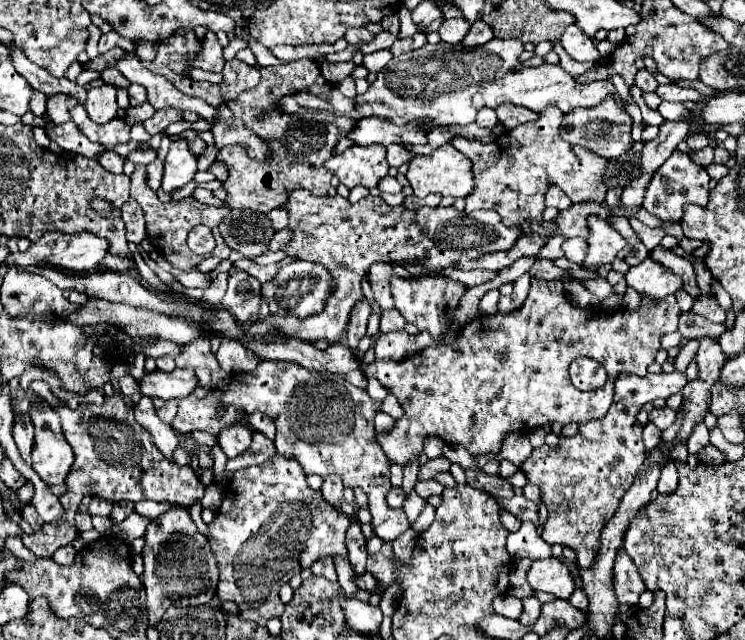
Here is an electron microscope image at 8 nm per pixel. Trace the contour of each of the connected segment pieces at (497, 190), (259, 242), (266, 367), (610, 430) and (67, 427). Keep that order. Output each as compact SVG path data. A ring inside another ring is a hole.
M546 109L540 113L538 121L532 121L530 125L518 125L506 135L494 139L492 143L480 143L464 139L460 133L454 135L450 141L458 151L462 151L472 163L476 173L476 195L466 197L466 209L464 213L472 213L476 209L494 209L502 223L508 227L520 227L520 237L516 239L514 247L508 251L494 251L488 255L482 255L478 259L460 257L456 263L456 269L472 271L472 269L490 269L500 271L508 265L512 265L516 259L524 255L536 255L540 249L548 243L550 237L542 237L532 231L532 221L538 221L542 227L550 229L550 223L542 219L542 213L546 209L544 195L550 185L558 185L572 201L596 201L602 203L606 199L606 165L608 161L598 157L586 147L570 145L562 141L558 135L558 127L562 121L560 109Z
M232 209L232 215L220 221L220 235L232 251L238 251L246 259L252 259L266 253L266 245L276 235L276 231L272 229L272 221L264 213L250 213L250 209Z
M262 361L258 369L232 375L224 387L212 389L202 399L196 395L182 397L172 429L180 435L190 435L192 431L218 435L230 425L246 423L246 417L256 411L268 415L276 423L278 453L296 459L304 473L316 473L320 477L334 473L342 477L344 485L360 487L368 495L376 537L394 541L410 529L410 523L402 509L390 509L386 503L392 483L390 461L386 461L386 453L382 453L382 447L374 437L374 415L378 409L380 401L332 373L308 371L290 361Z
M620 373L614 381L614 401L602 419L580 425L578 435L562 437L558 447L540 447L520 465L526 481L540 487L542 503L548 507L548 521L542 531L542 539L548 543L558 543L576 551L576 565L580 569L590 569L600 545L600 531L606 521L614 517L618 501L634 481L634 473L642 467L646 459L646 449L642 443L642 425L636 415L644 403L654 399L668 399L680 393L688 383L684 373L660 373L660 375L630 375Z
M32 381L28 385L36 395L44 397L44 401L50 401L52 407L62 417L62 429L64 435L74 449L74 469L70 469L70 477L66 477L68 493L60 495L62 505L80 505L84 495L102 497L110 503L118 501L168 501L174 505L190 507L196 499L202 499L204 487L200 479L194 475L190 467L180 467L174 461L166 459L156 445L152 443L150 433L138 425L132 417L132 409L124 403L122 395L114 393L106 397L104 405L82 405L78 409L70 409L64 401L52 395L50 385L46 381ZM102 483L102 491L110 493L98 493Z

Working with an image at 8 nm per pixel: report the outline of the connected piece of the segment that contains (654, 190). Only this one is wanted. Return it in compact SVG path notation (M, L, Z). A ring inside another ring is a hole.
M674 151L666 163L654 173L646 197L644 197L644 209L652 215L656 215L662 221L680 221L684 215L684 205L700 205L704 207L710 195L710 187L708 187L710 175L706 173L704 167L696 165L686 153Z

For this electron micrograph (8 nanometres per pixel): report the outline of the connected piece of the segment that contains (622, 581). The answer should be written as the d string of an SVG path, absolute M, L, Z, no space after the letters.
M620 553L614 563L614 591L618 597L618 603L636 605L640 593L646 589L634 561L630 561L628 555Z

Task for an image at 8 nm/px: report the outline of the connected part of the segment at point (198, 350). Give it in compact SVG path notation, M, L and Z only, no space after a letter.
M198 339L186 347L182 347L182 353L176 357L176 365L178 367L188 367L188 369L208 369L208 371L214 371L218 369L218 361L216 361L216 355L212 355L210 351L210 341L208 339Z

